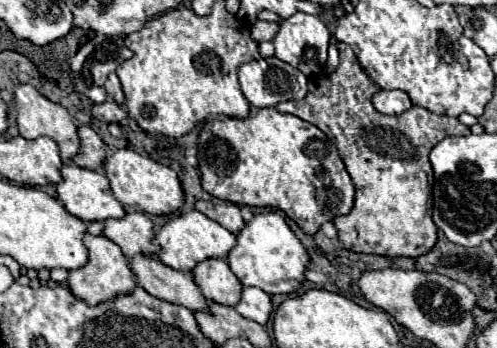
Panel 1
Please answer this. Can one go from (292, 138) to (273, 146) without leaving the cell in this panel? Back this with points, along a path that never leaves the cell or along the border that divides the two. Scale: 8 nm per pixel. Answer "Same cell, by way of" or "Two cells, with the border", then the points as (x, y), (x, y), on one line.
Same cell, by way of (282, 143)

